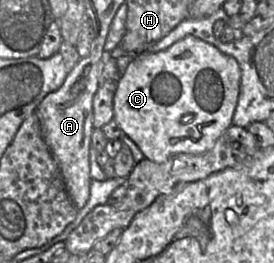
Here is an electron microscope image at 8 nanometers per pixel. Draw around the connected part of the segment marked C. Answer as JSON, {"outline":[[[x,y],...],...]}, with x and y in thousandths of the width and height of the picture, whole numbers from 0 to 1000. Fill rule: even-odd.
{"outline":[[[686,133],[606,190],[493,213],[445,281],[416,365],[416,456],[551,612],[599,620],[657,582],[741,586],[847,475],[876,308],[880,262],[858,221],[737,148]]]}

